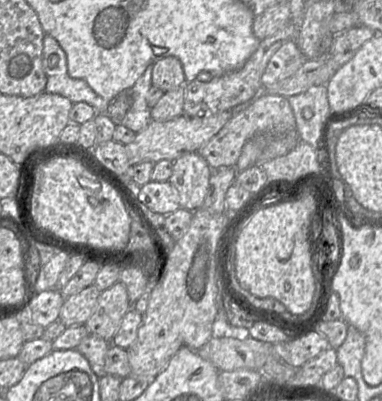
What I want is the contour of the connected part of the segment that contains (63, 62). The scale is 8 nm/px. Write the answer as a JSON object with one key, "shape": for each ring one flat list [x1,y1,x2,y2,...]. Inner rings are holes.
{"shape":[[45,34,43,38,42,67,47,77,45,92,62,95,73,104,86,102,97,113,106,113,110,101,98,96,86,81,69,76,66,54,57,40,49,34]]}

